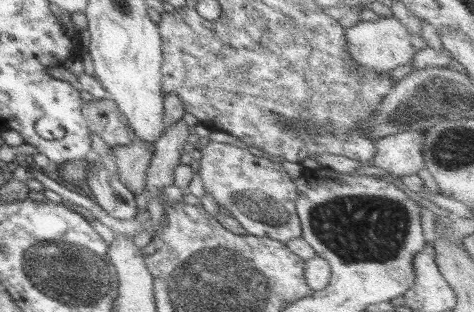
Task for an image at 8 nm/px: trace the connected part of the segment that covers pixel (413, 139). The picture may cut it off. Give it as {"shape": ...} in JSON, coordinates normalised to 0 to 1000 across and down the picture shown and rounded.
{"shape":[[[890,420],[840,423],[793,446],[793,494],[774,519],[781,535],[814,551],[814,571],[878,561],[892,542]]]}

